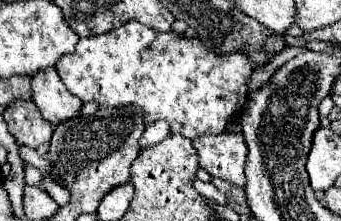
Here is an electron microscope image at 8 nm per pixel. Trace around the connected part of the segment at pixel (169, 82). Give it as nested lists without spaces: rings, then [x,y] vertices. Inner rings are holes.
[[[137,21],[125,23],[103,35],[79,39],[75,53],[61,57],[55,69],[69,93],[79,97],[83,103],[93,101],[103,109],[133,105],[141,111],[145,125],[163,119],[169,121],[171,133],[179,133],[187,139],[195,139],[207,133],[221,133],[229,123],[229,117],[239,115],[243,109],[249,95],[247,83],[255,71],[245,53],[217,55],[213,49],[207,49],[199,37],[189,39],[177,31],[157,33]]]

